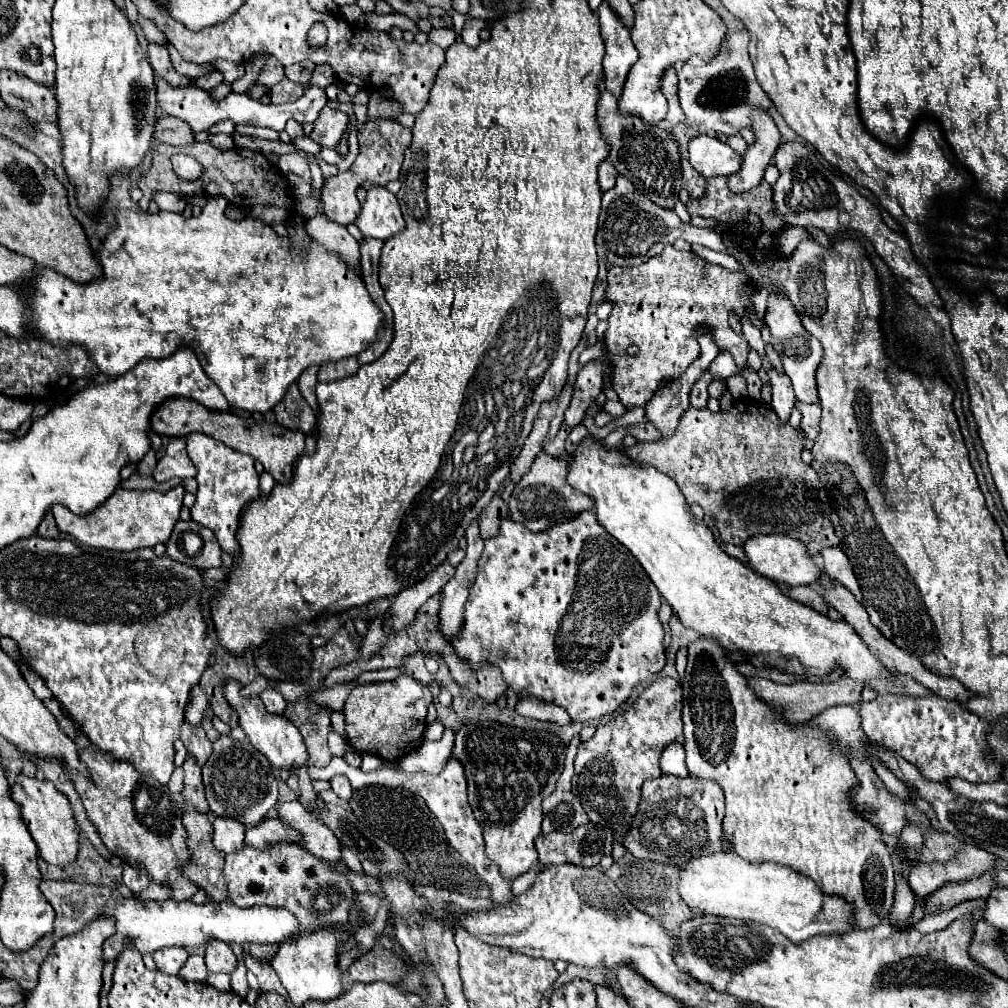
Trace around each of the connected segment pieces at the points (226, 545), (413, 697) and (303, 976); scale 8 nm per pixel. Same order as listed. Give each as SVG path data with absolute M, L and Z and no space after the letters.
M191 433L185 437L185 441L187 441L189 457L193 459L197 471L199 471L195 477L199 483L199 491L197 491L197 501L191 509L191 519L209 527L215 533L221 549L235 557L235 555L239 555L237 529L239 529L241 515L251 501L261 497L259 475L255 471L255 459L251 455L239 453L203 433Z
M399 675L393 681L379 681L379 683L369 683L369 685L357 685L343 707L345 713L345 731L347 731L347 739L351 743L351 747L359 753L369 753L369 755L377 755L381 759L387 761L397 761L403 755L407 755L409 751L417 749L423 743L423 733L425 733L425 715L427 715L427 705L433 701L431 691L415 681L409 675Z
M343 929L335 931L315 931L315 933L305 933L293 939L291 943L285 943L277 955L273 957L271 965L281 979L283 987L287 989L291 1001L297 1007L303 1007L305 1001L309 999L335 999L343 993L343 983L341 983L341 969L339 969L339 943L345 943L349 939L349 933Z

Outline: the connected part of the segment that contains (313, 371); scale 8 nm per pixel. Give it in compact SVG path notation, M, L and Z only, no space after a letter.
M309 367L303 371L303 375L299 377L297 385L299 385L299 391L301 395L305 397L305 401L311 405L311 409L319 415L319 403L317 403L317 397L315 397L315 385L317 385L317 369L319 367Z

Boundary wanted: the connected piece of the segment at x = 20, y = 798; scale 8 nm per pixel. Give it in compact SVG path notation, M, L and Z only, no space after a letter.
M5 767L5 777L9 781L11 799L15 799L15 803L19 805L21 819L23 823L27 823L27 829L39 847L39 855L53 865L73 863L77 857L77 847L79 847L79 829L77 829L77 821L73 817L73 809L67 797L59 793L51 781L27 777L21 771L15 773Z

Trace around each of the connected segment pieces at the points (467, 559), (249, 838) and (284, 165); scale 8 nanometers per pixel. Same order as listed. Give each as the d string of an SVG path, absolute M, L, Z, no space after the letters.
M475 519L467 531L467 549L465 557L459 563L453 579L441 589L441 607L439 607L439 623L437 629L439 633L445 635L457 635L463 623L463 605L467 601L469 589L473 585L473 579L477 575L477 561L483 551L483 539L479 533L479 521Z
M279 817L265 819L257 827L247 827L245 831L245 845L261 849L261 851L267 851L273 843L279 843L279 841L287 841L287 843L303 847L301 837Z
M289 153L289 155L281 155L279 159L279 169L283 173L295 173L303 179L311 179L311 171L309 171L309 165L307 161L299 155L299 153Z

